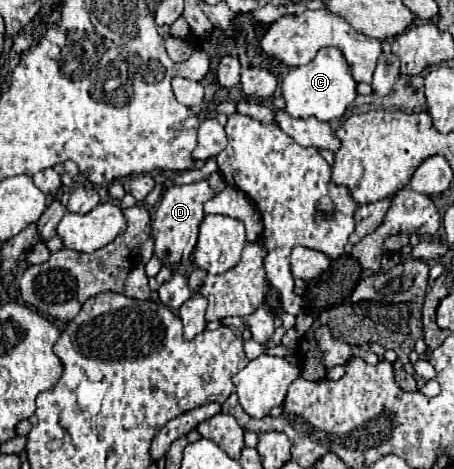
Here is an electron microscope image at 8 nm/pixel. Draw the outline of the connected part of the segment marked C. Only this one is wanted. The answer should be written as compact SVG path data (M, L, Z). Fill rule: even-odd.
M329 46L319 50L309 64L291 68L281 82L281 92L287 104L285 112L289 112L293 118L315 116L321 122L331 122L335 118L341 118L347 106L357 98L357 82L351 78L351 70L343 54Z

